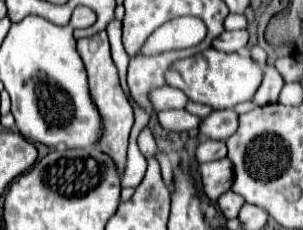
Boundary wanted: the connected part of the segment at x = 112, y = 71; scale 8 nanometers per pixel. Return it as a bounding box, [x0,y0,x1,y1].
[77,31,133,173]

